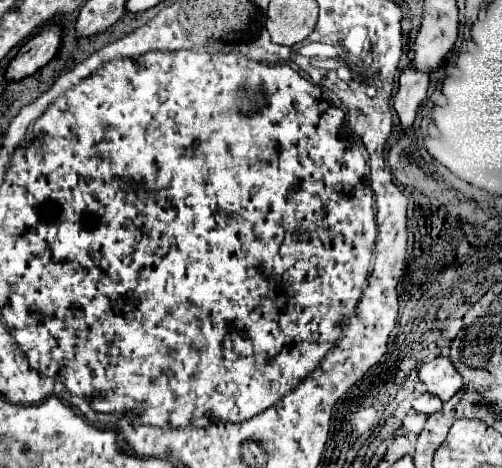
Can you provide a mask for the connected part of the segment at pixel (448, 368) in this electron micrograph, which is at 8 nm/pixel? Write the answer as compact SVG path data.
M436 357L424 363L418 375L420 381L426 385L428 393L440 397L442 401L448 401L462 387L462 377L448 357Z

